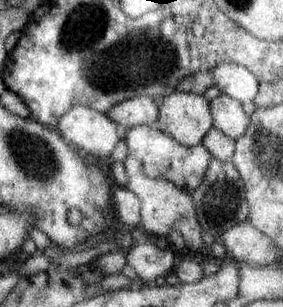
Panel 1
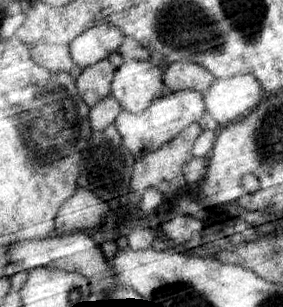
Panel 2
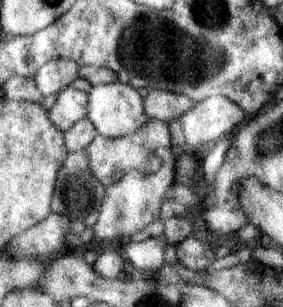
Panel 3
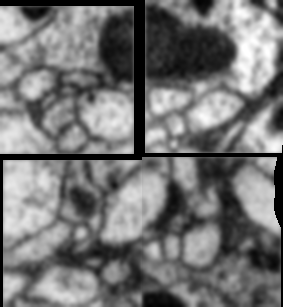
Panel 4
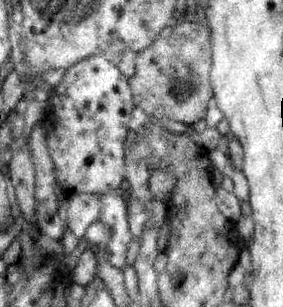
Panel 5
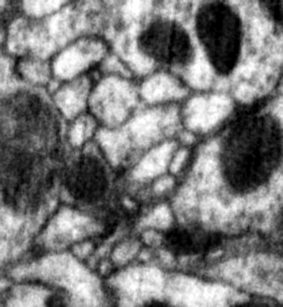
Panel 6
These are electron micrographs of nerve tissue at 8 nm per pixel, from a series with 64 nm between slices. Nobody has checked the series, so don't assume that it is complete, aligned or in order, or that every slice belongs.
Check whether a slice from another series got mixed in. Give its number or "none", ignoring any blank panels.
5

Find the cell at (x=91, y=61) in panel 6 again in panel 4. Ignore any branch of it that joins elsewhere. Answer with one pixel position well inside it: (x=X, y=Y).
(x=40, y=82)

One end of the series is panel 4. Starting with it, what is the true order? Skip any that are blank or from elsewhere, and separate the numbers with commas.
4, 3, 1, 2, 6

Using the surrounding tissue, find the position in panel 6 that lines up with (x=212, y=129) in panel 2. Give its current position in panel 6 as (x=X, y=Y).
(x=190, y=143)

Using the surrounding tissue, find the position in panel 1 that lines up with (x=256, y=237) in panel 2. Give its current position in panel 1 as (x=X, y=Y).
(x=69, y=271)

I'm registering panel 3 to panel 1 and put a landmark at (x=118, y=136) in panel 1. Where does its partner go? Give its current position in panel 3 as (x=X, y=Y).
(x=180, y=126)

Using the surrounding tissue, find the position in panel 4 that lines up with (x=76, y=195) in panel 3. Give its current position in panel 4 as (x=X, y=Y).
(x=81, y=200)

